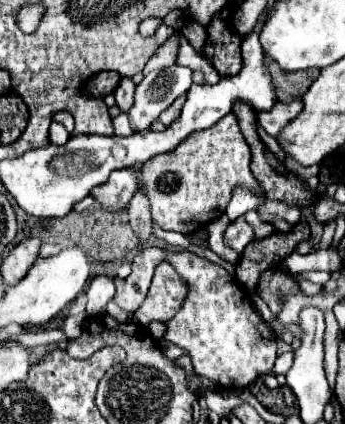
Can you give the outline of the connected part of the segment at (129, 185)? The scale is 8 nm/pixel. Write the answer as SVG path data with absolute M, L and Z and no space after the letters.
M119 169L109 175L109 181L105 185L91 189L89 195L99 203L103 211L119 213L119 211L127 211L129 201L133 199L135 191L137 191L135 171Z

